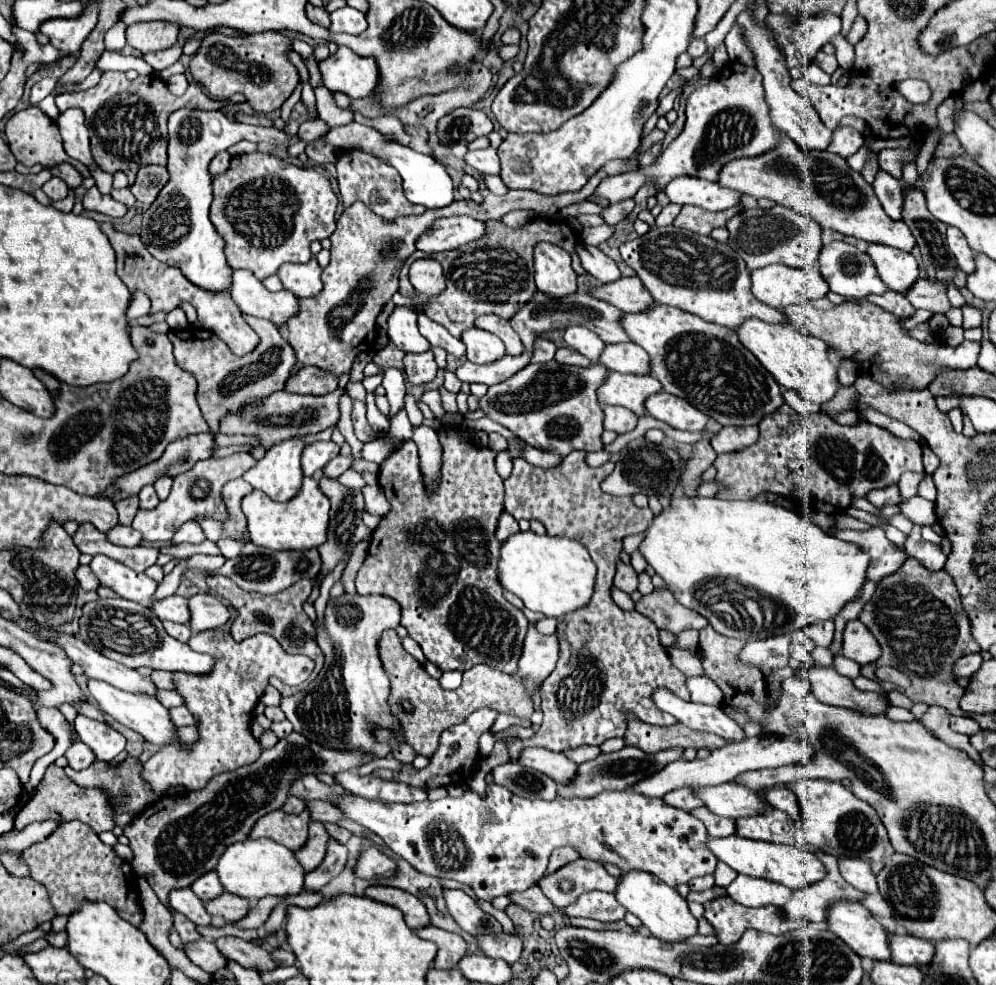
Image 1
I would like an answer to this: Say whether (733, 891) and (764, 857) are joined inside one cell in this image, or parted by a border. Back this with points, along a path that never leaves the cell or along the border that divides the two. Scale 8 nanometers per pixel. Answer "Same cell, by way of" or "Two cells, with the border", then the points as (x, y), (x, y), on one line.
Two cells, with the border (739, 874), (780, 883), (780, 885), (785, 885), (788, 889), (792, 889), (793, 892)

